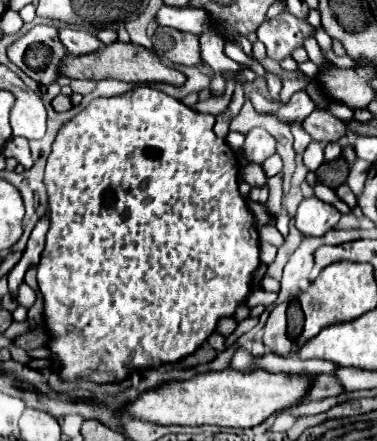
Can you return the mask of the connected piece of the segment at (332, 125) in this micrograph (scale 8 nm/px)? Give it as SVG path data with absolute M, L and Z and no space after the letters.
M314 109L304 121L304 131L320 143L340 141L346 135L346 125L326 109Z

